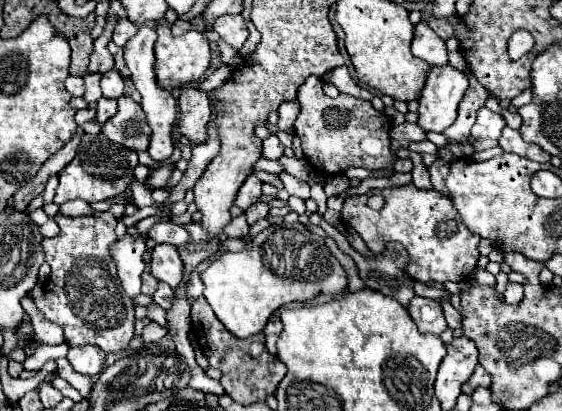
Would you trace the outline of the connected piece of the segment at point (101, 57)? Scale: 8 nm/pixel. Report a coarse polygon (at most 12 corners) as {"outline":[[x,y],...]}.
{"outline":[[109,16],[103,34],[93,42],[89,72],[113,70],[107,50],[117,16]]}

